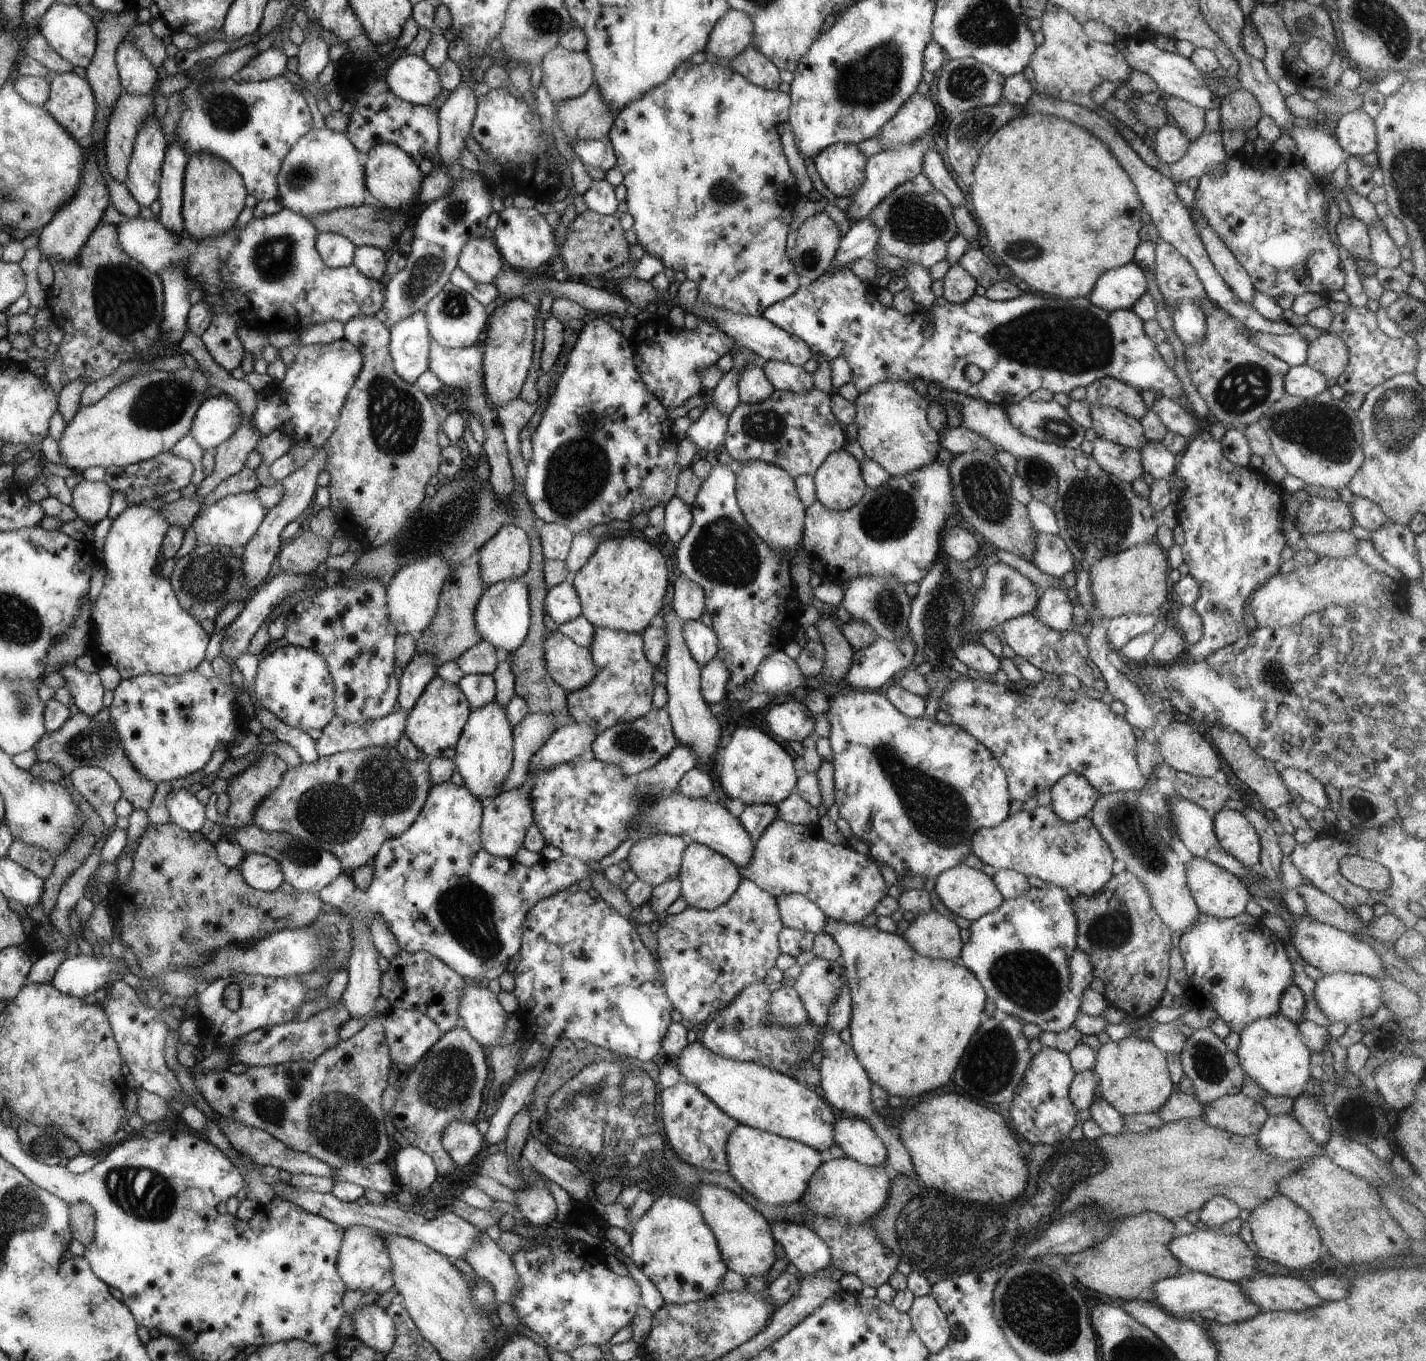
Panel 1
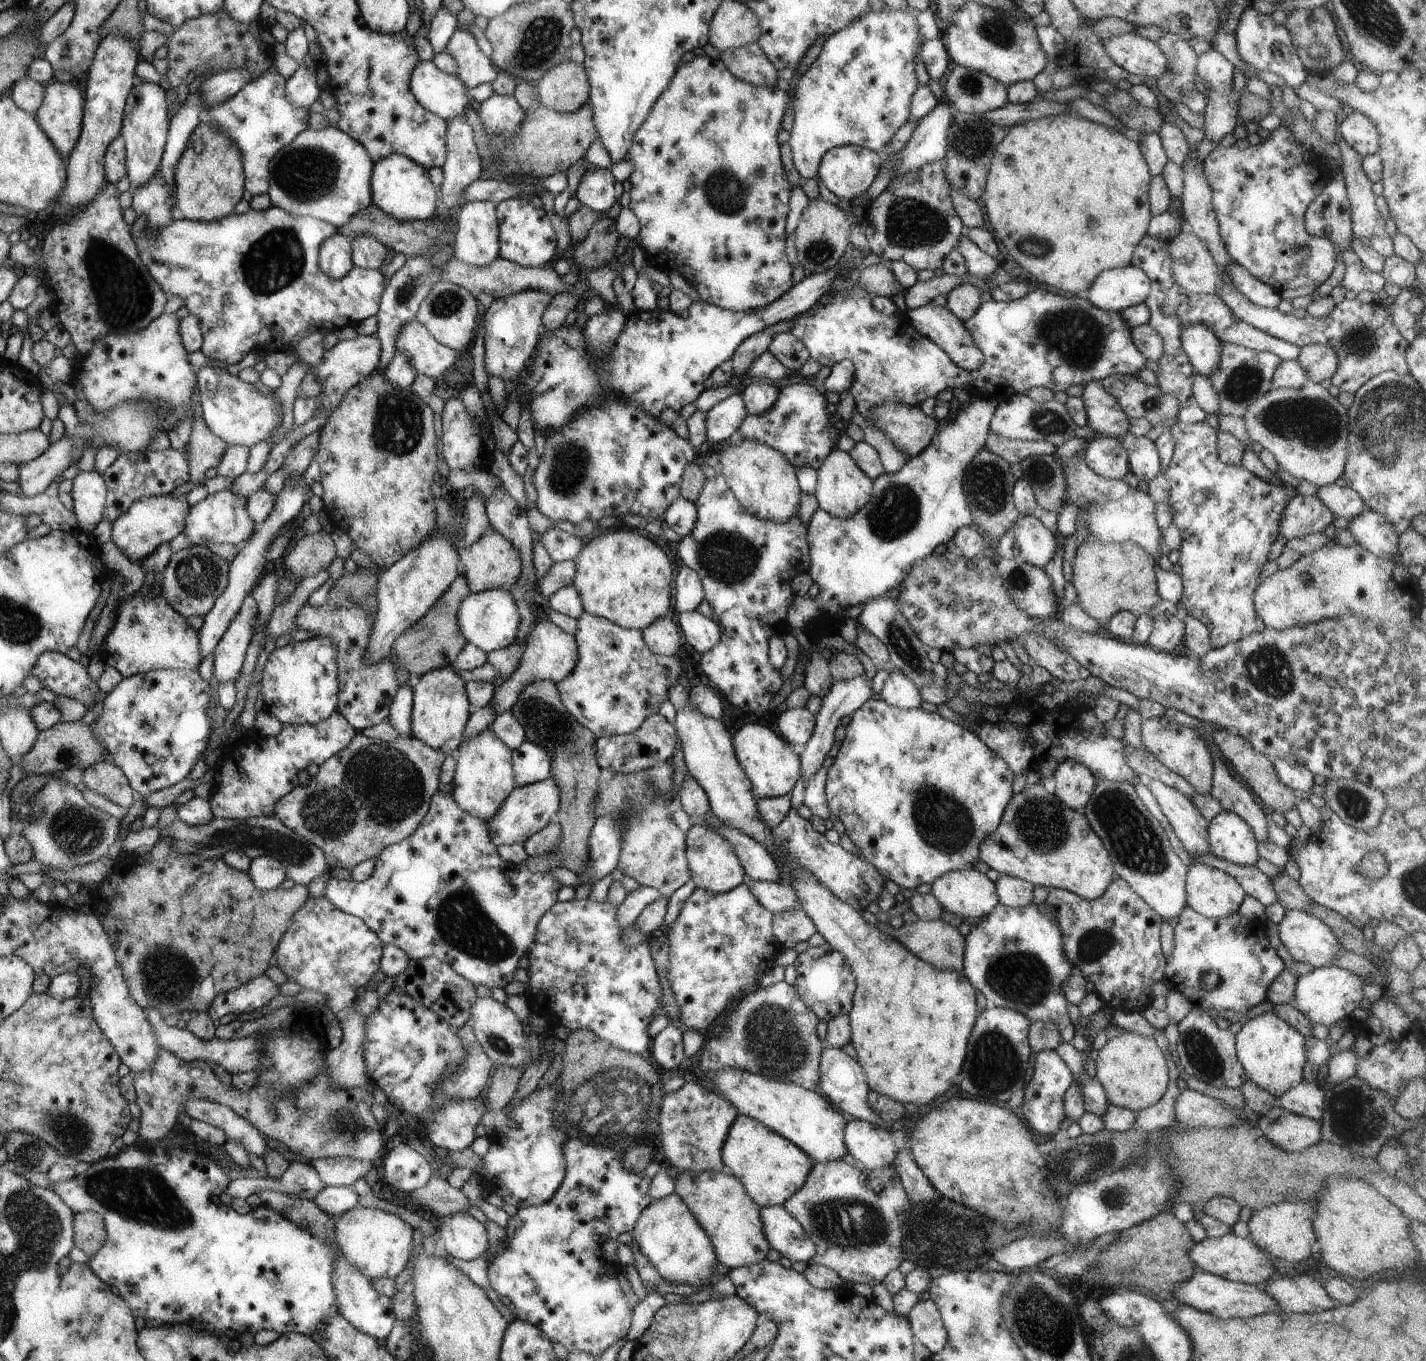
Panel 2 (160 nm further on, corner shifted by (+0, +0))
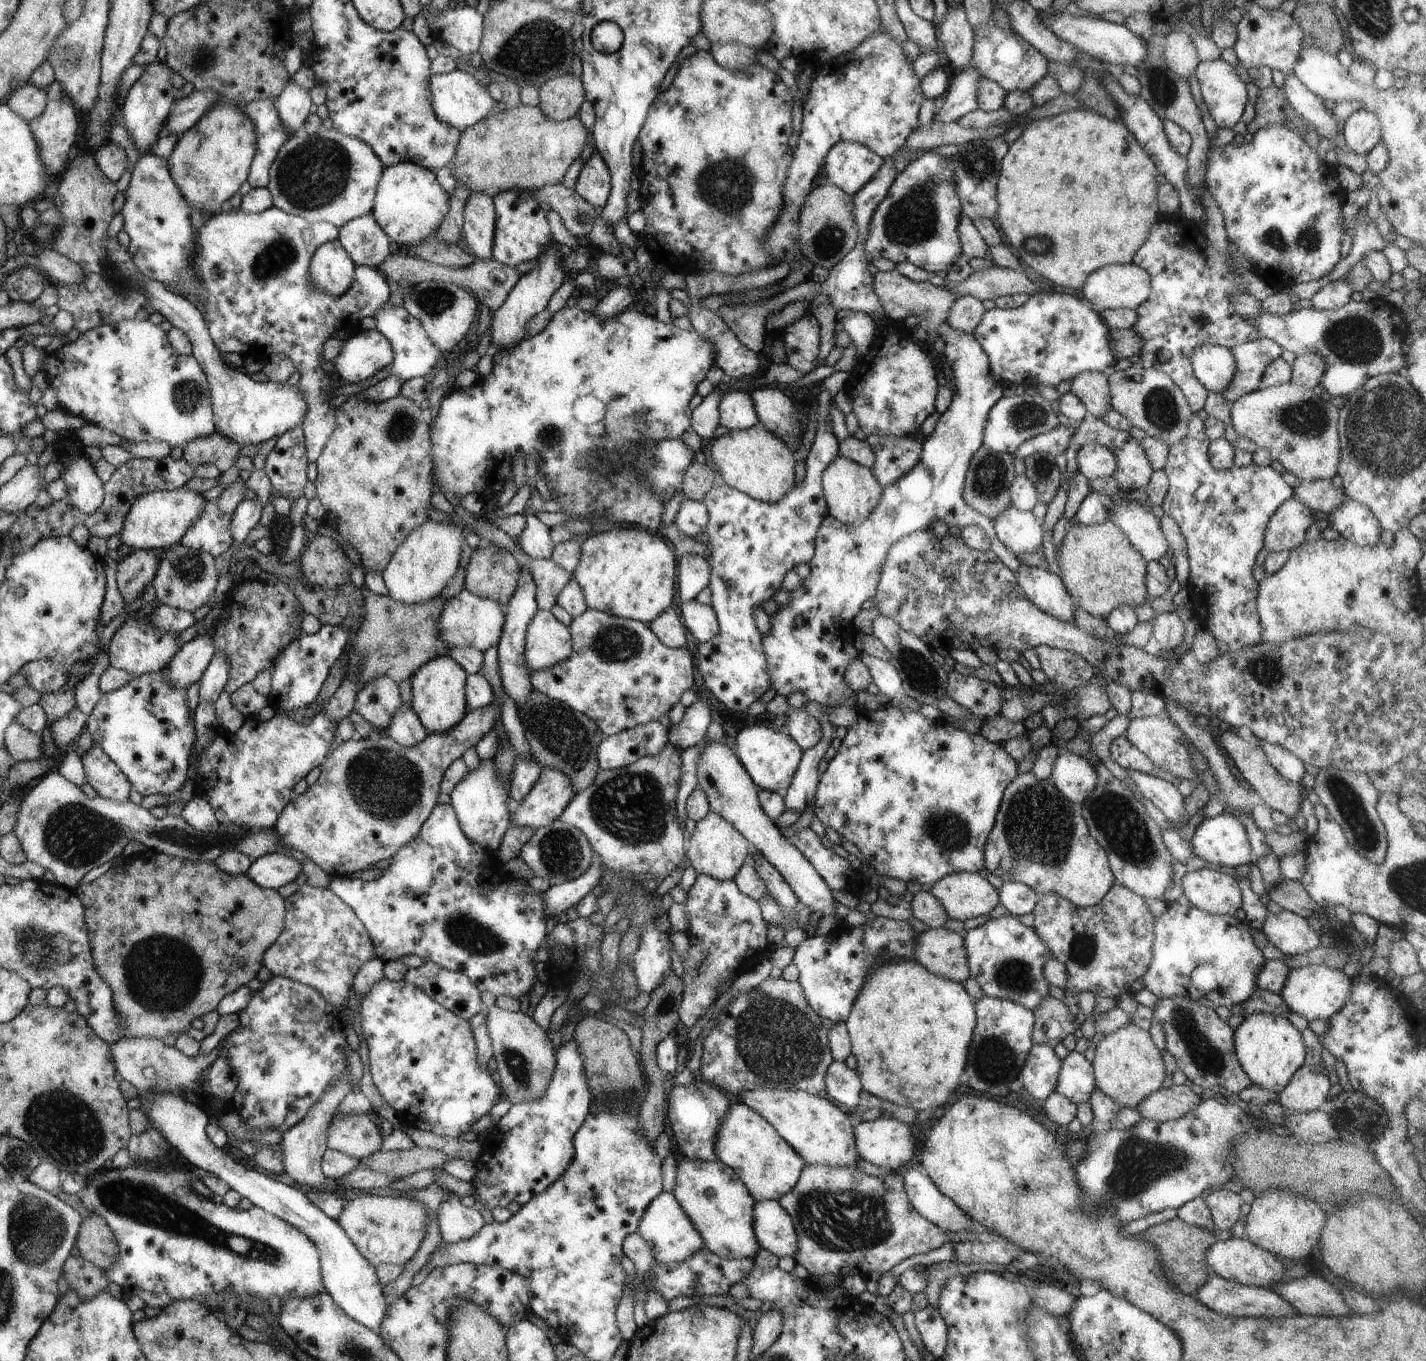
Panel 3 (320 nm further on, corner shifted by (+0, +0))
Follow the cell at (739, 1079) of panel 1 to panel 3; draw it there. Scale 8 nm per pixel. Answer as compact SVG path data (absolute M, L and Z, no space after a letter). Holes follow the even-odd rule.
M757 1088L738 1094L739 1102L750 1106L761 1114L777 1133L804 1159L806 1165L828 1165L831 1167L856 1167L859 1157L854 1128L850 1122L850 1113L844 1113L840 1107L826 1098L818 1097L801 1090L770 1090Z

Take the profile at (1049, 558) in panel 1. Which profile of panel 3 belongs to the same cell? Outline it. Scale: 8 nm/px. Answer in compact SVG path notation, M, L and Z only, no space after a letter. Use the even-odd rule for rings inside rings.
M1006 507L993 519L993 525L998 540L1016 556L1032 554L1042 549L1043 523L1032 514L1032 511Z

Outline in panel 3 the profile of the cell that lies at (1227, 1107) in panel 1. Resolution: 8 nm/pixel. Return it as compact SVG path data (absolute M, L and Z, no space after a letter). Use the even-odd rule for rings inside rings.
M1185 1083L1172 1085L1170 1088L1160 1087L1146 1097L1135 1109L1144 1119L1167 1121L1182 1118L1200 1104L1201 1098Z

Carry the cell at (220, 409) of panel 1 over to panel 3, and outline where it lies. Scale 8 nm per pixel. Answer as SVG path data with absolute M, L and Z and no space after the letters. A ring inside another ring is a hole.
M146 274L141 276L141 286L155 312L162 314L174 328L188 334L194 344L193 359L197 359L207 373L211 385L211 405L214 407L218 432L241 447L262 444L270 438L278 438L287 430L302 426L308 409L303 391L297 385L288 386L285 382L255 380L237 367L227 366L220 358L219 350L208 330L207 321L195 304L178 293L173 293L163 282L154 280Z

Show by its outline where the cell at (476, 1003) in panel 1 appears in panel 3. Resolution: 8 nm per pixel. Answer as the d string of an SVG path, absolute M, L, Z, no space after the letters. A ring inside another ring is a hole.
M493 1006L487 1012L487 1027L495 1045L494 1068L505 1098L511 1104L539 1101L545 1095L550 1078L555 1074L557 1058L554 1058L554 1044L549 1032L542 1030L528 1012L506 1012Z

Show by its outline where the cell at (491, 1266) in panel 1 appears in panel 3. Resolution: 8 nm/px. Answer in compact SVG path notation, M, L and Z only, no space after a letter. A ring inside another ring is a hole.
M456 1193L447 1194L437 1212L439 1239L457 1243L478 1234L487 1223L480 1210L462 1204Z

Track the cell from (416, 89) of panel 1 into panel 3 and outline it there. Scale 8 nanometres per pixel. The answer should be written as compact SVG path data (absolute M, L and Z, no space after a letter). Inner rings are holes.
M456 68L446 74L432 73L430 80L431 105L435 113L445 123L456 127L459 131L474 126L477 122L496 111L498 102L492 98L488 85L484 84L476 75Z

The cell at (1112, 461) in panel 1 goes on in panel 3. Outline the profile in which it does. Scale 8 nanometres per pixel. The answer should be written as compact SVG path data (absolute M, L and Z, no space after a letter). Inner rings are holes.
M1095 440L1077 450L1077 468L1088 480L1113 476L1116 467L1115 454Z

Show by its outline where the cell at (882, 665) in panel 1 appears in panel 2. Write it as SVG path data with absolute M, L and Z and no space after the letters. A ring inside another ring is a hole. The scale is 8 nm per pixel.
M866 675L856 677L849 681L836 681L826 696L823 696L820 710L815 714L815 727L810 740L803 749L799 750L801 758L801 775L804 776L805 784L808 782L818 769L824 764L824 760L834 753L834 731L837 726L848 719L855 710L858 710L871 696L874 691L871 689L872 682L868 682Z

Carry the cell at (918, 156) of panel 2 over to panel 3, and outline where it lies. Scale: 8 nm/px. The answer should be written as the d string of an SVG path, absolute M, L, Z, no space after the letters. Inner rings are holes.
M974 67L960 71L948 87L944 105L934 115L933 120L951 123L978 109L979 82L982 78L983 74Z

